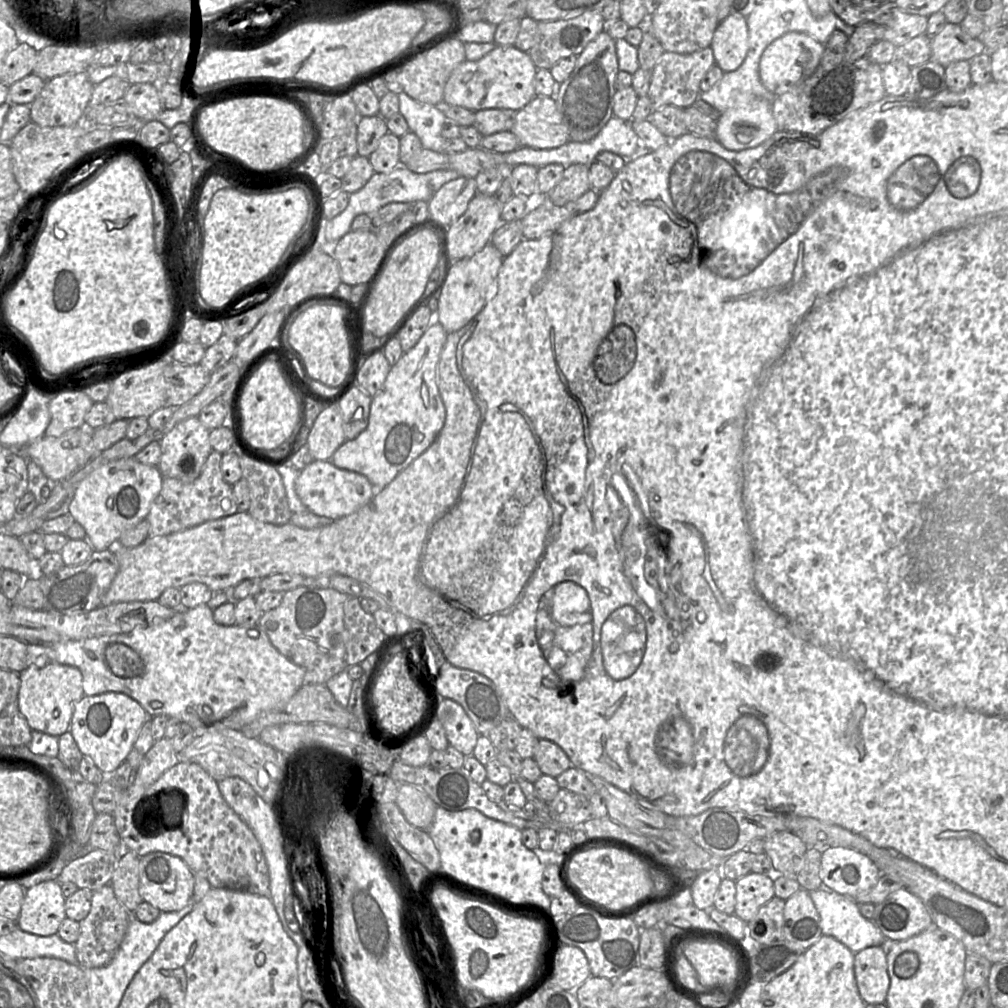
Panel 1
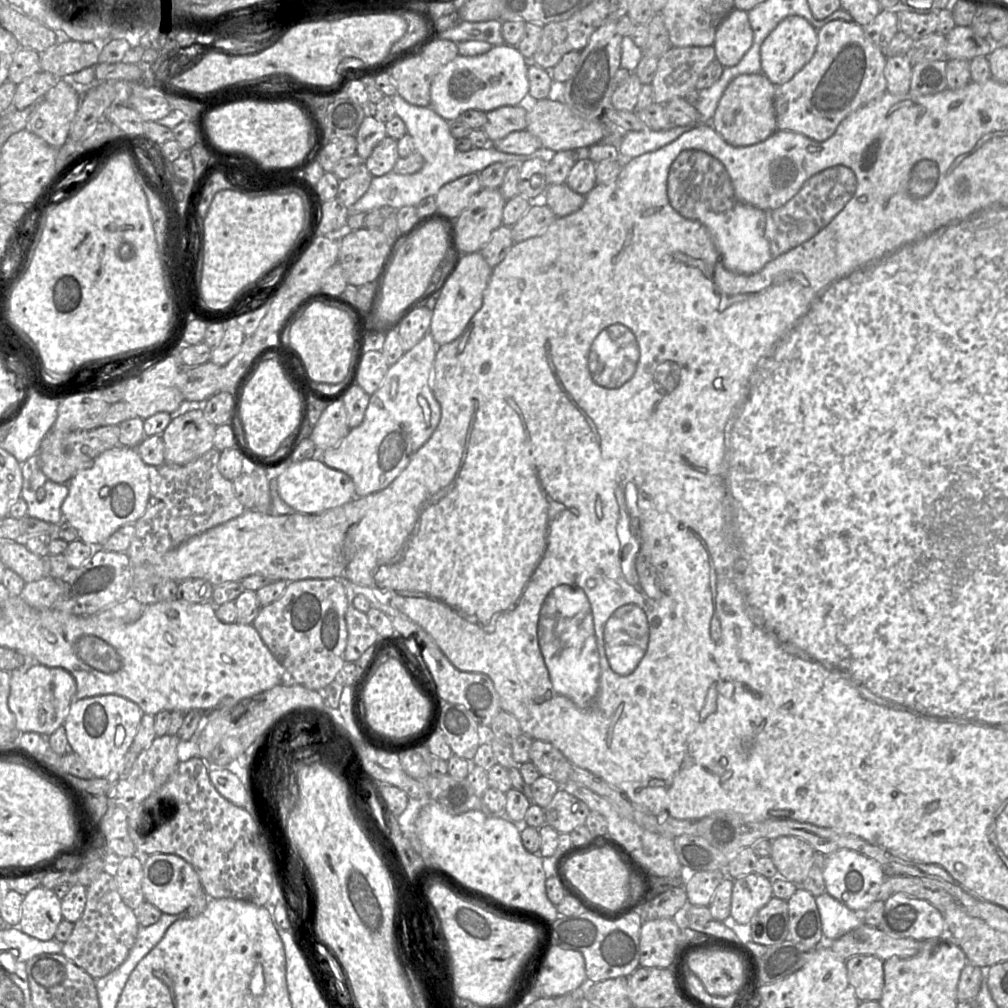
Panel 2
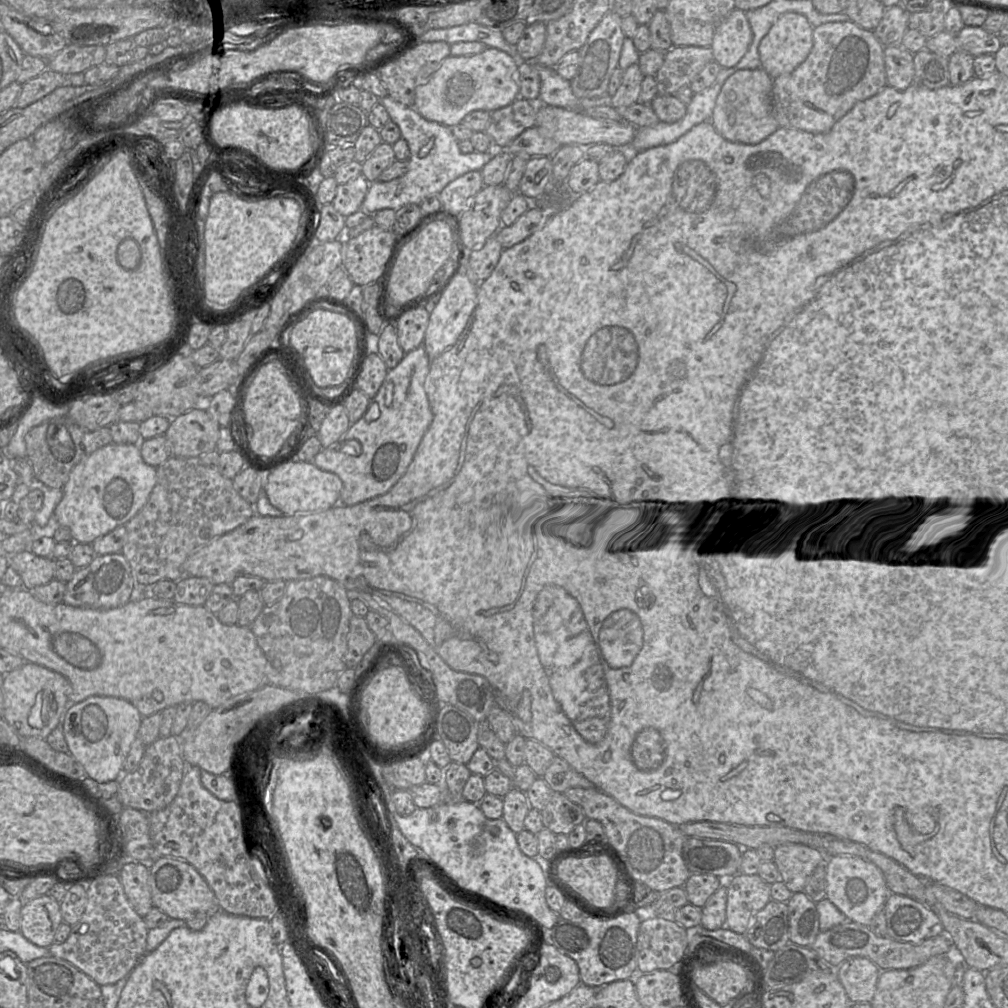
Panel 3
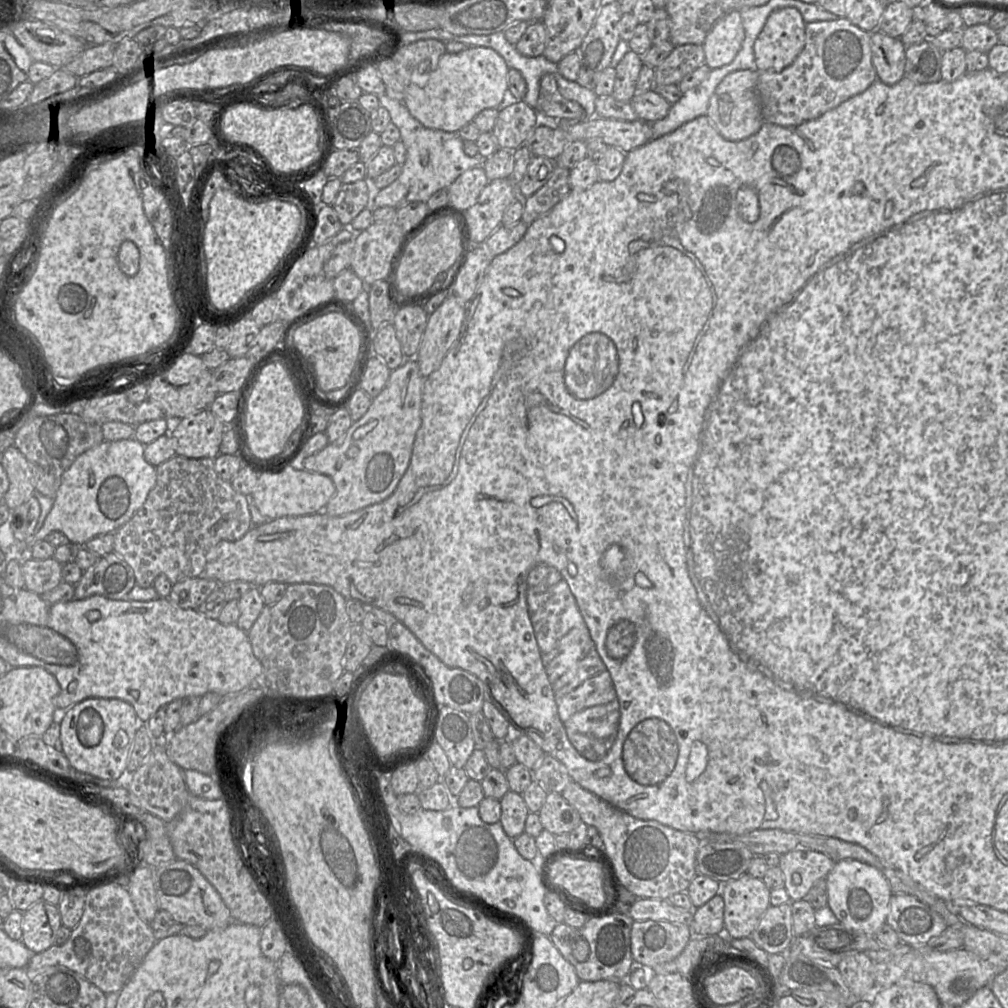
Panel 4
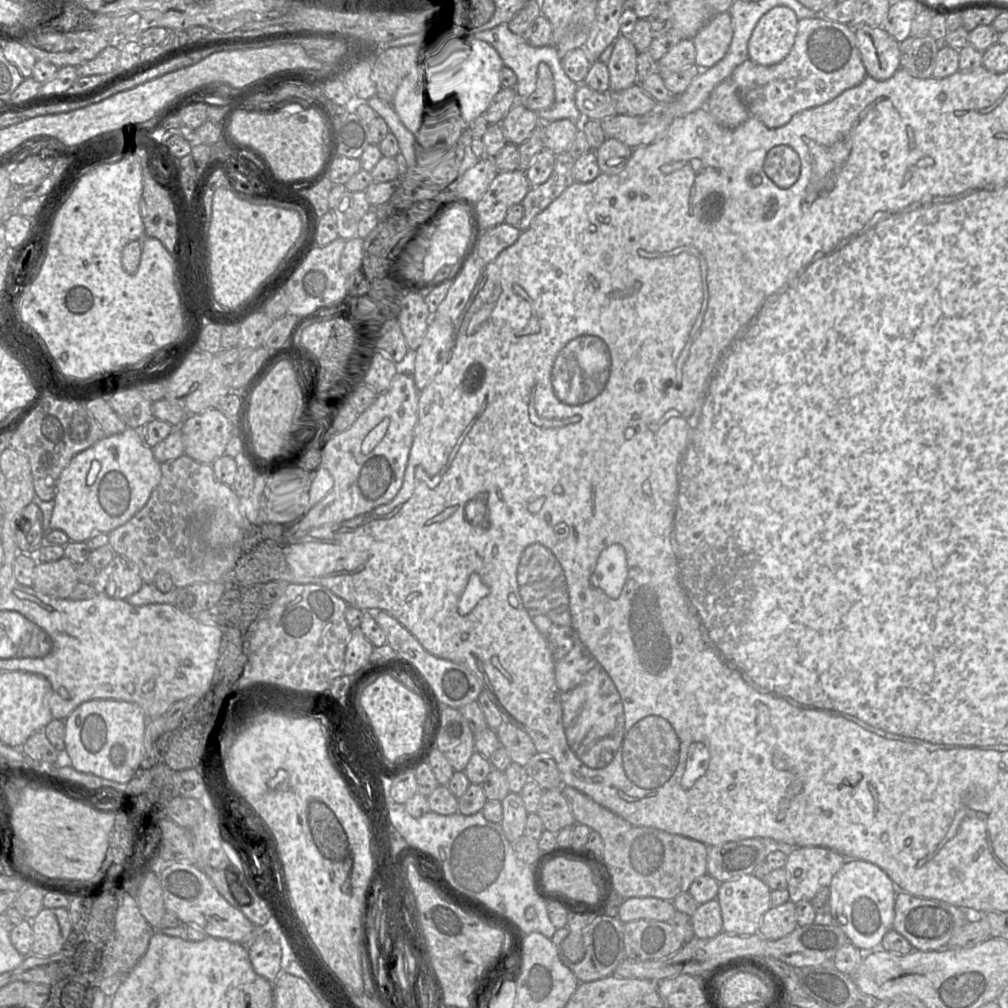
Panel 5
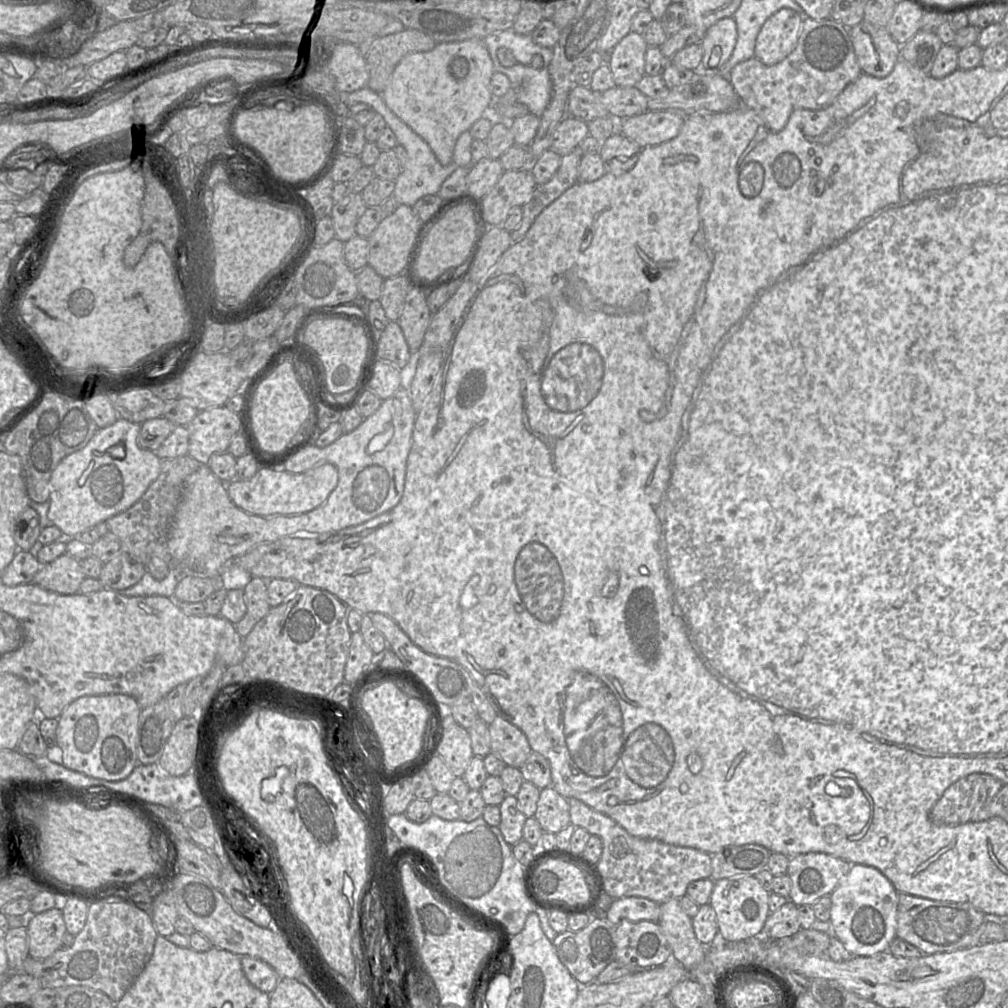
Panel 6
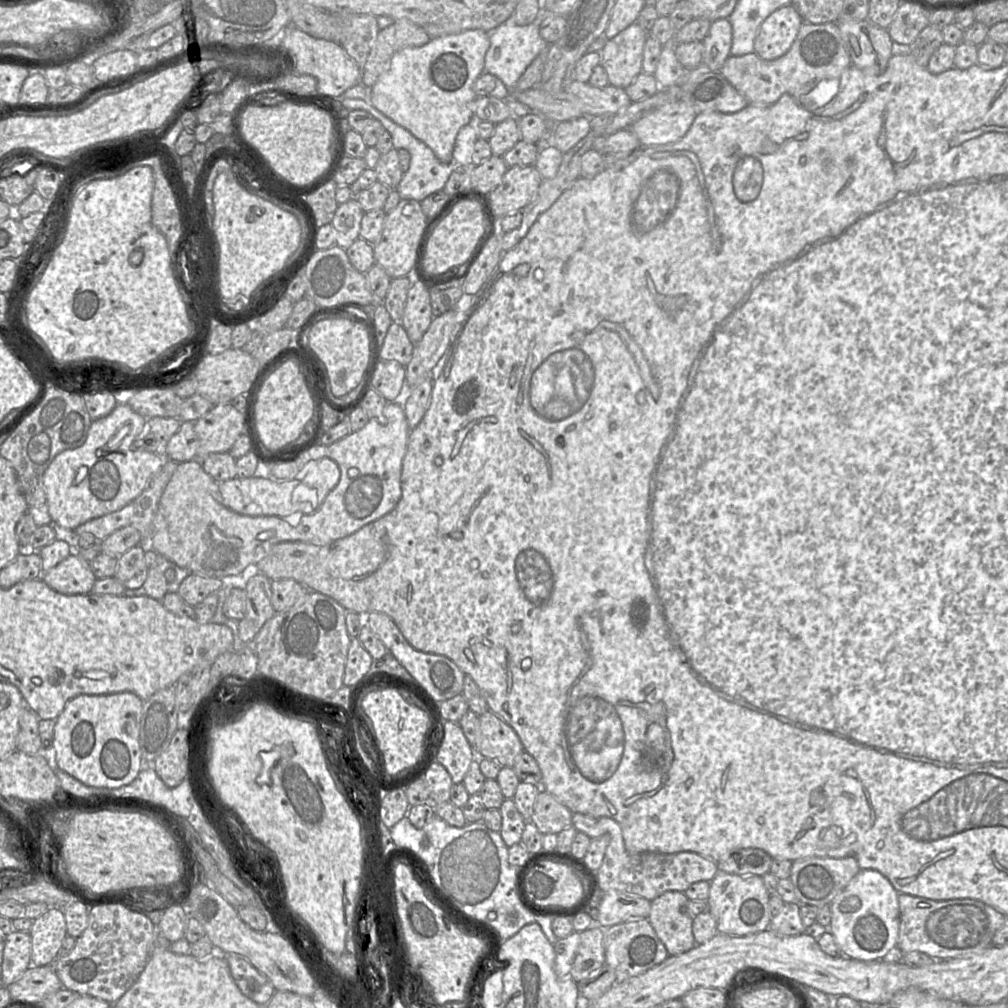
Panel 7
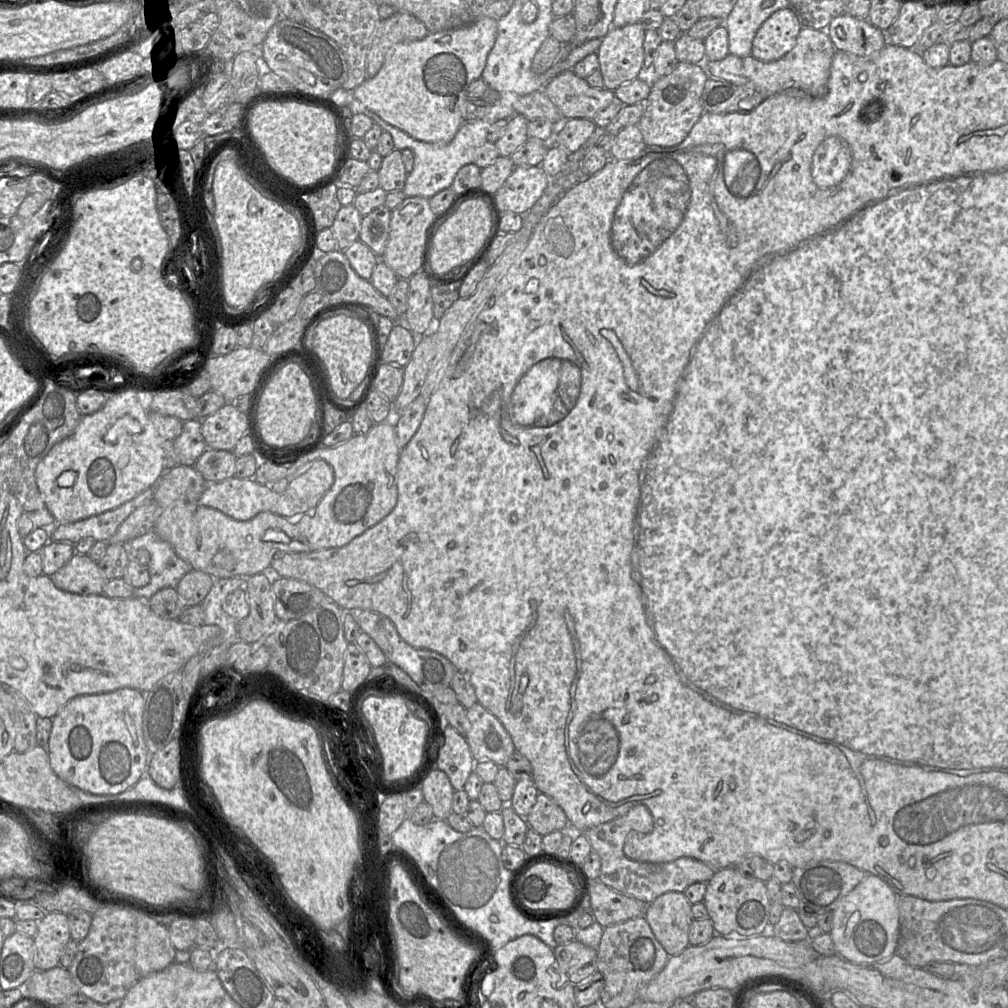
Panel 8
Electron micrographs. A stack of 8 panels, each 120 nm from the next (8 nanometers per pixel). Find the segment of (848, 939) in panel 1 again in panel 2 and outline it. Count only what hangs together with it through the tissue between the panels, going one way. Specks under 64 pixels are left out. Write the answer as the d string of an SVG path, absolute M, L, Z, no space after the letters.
M827 892L815 897L821 918L824 941L832 942L864 924L860 913L854 912Z

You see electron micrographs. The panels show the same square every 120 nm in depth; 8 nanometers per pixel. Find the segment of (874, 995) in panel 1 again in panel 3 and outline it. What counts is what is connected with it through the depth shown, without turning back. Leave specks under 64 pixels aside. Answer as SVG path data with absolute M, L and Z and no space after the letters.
M853 957L837 967L837 977L853 1003L870 1003L875 995L880 969L866 957Z

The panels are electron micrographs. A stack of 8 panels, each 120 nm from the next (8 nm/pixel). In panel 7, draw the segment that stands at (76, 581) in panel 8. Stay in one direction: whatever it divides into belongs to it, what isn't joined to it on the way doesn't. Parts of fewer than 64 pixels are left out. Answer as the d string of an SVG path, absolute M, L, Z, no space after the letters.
M71 553L40 577L51 589L64 595L91 593L96 577L89 561Z

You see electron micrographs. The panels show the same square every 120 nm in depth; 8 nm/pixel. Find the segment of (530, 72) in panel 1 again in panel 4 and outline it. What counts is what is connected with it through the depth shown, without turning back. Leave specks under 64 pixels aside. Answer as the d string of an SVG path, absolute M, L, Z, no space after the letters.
M473 46L458 53L446 52L424 85L409 84L402 102L424 127L458 132L481 111L500 108L508 101L508 71L505 60L491 48Z

